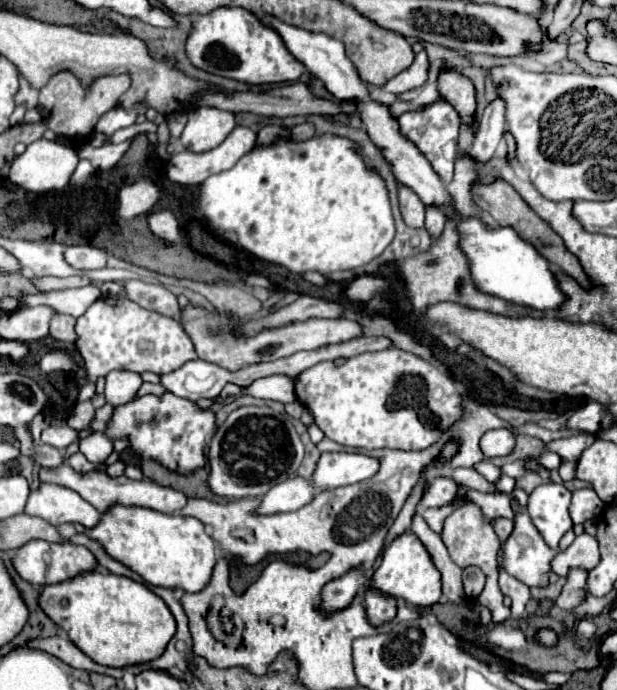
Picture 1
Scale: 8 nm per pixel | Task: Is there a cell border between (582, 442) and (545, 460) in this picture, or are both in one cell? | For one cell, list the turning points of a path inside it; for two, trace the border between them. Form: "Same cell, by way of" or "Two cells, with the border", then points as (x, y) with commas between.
Two cells, with the border (546, 451), (556, 452), (557, 454), (559, 454), (559, 456), (561, 456), (561, 458), (563, 458), (563, 461)

